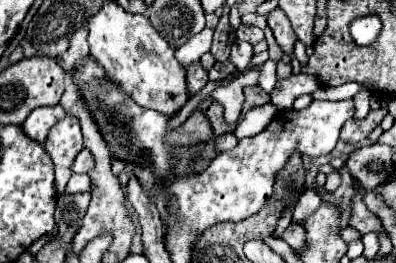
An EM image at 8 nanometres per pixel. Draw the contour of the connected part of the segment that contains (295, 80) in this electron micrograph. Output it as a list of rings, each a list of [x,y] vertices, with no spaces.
[[[302,73],[290,75],[286,79],[276,81],[276,87],[272,89],[270,97],[272,97],[272,103],[280,111],[286,111],[286,109],[292,109],[292,103],[296,97],[300,97],[304,93],[312,93],[318,87],[320,87],[320,83],[312,75],[302,75]]]

